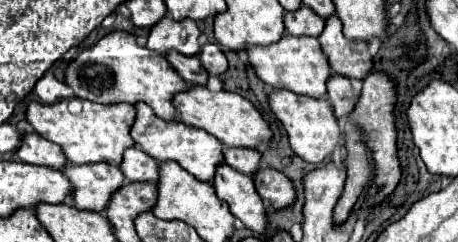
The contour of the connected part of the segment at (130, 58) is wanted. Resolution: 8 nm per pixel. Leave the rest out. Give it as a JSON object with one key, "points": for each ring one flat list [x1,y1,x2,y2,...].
{"points":[[111,31,93,47,81,51,81,59,73,59,65,67,65,83,75,91,75,97,95,103,137,103,145,101,161,119,175,119,171,99,183,91,187,83,167,63,165,57,141,47,131,33]]}

